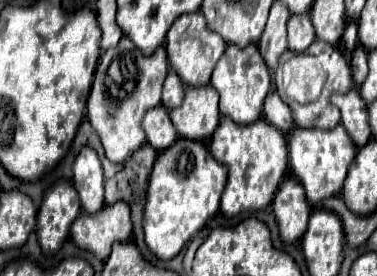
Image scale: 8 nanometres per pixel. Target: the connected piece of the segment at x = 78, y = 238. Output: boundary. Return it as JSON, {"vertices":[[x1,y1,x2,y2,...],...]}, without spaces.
{"vertices":[[126,202,106,204,96,214,80,212,70,228,70,236,78,248,94,252,100,260,106,260,114,242,126,242,132,234,130,206]]}

